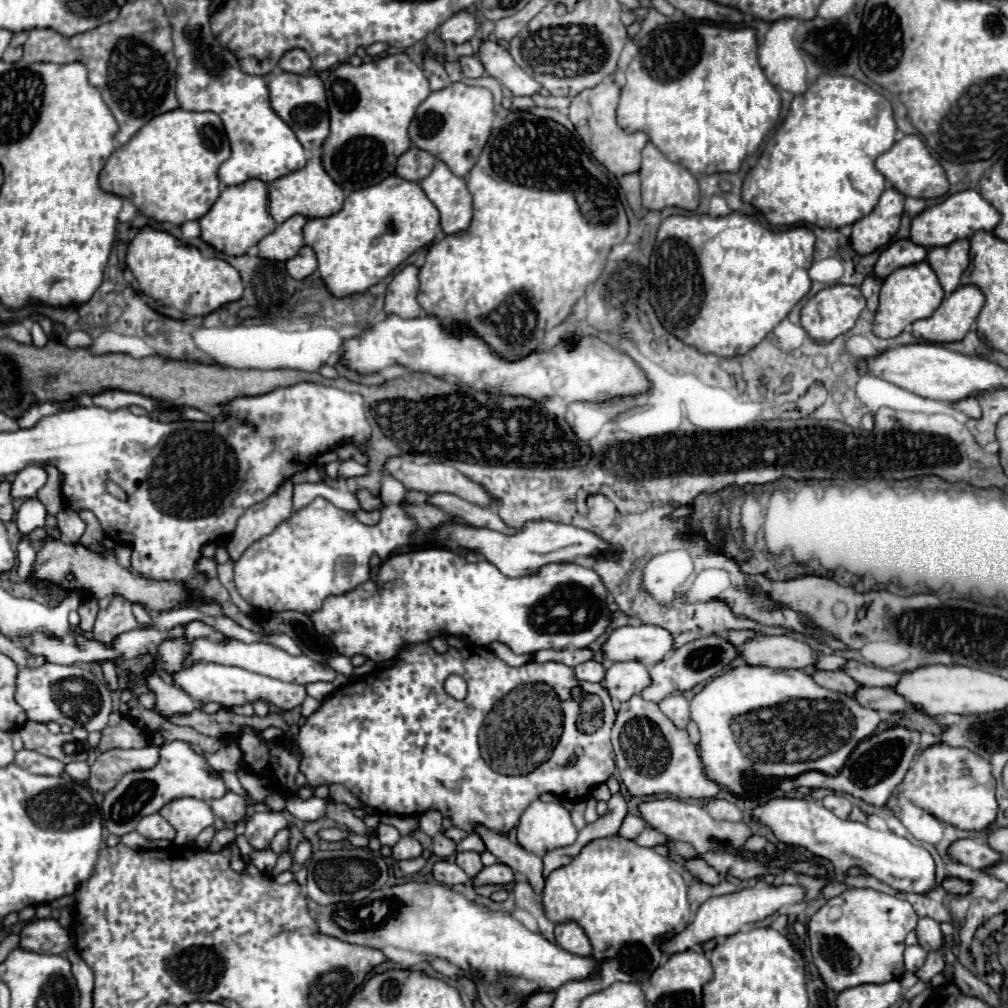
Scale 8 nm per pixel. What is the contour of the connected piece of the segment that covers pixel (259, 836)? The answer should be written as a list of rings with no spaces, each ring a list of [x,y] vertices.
[[[266,811],[266,813],[254,813],[246,821],[246,839],[254,849],[268,849],[272,837],[286,829],[288,821],[282,813],[276,811]]]

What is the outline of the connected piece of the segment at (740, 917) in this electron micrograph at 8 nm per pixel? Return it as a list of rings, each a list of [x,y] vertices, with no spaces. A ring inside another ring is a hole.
[[[762,879],[756,883],[756,887],[752,889],[742,889],[734,895],[724,895],[724,897],[714,897],[708,899],[696,913],[696,919],[678,935],[674,935],[672,939],[662,943],[662,951],[664,953],[678,953],[678,951],[686,951],[696,943],[704,943],[708,939],[716,939],[716,937],[728,937],[738,933],[740,929],[764,919],[766,915],[776,913],[780,907],[784,905],[794,905],[800,903],[804,899],[804,889],[798,885],[782,885],[782,887],[774,887],[764,883]]]

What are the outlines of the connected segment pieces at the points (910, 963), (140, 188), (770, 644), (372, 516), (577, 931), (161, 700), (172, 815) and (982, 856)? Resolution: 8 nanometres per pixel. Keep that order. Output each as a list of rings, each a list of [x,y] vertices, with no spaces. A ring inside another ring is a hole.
[[[912,945],[912,947],[906,947],[904,951],[904,963],[906,963],[906,971],[910,973],[916,973],[922,963],[926,961],[926,951],[920,947],[920,945]]]
[[[174,109],[164,115],[150,119],[126,145],[116,149],[100,171],[100,187],[106,193],[128,199],[142,215],[156,219],[160,223],[170,221],[182,225],[186,221],[198,221],[208,213],[220,195],[220,181],[216,177],[218,167],[230,157],[230,145],[216,113],[192,113],[184,109]]]
[[[756,637],[744,643],[742,649],[742,659],[748,665],[764,665],[764,667],[772,667],[772,669],[806,669],[812,667],[818,659],[818,651],[814,651],[808,643],[796,641],[792,637]]]
[[[360,509],[356,511],[356,517],[360,523],[364,525],[376,525],[380,521],[380,511],[378,509],[372,509],[372,511],[366,511],[366,509]]]
[[[574,921],[556,925],[556,943],[562,949],[566,949],[578,957],[590,957],[592,955],[592,945],[590,945],[586,933]]]
[[[152,671],[146,677],[146,685],[154,691],[156,695],[156,705],[154,711],[158,715],[162,715],[164,719],[170,719],[172,715],[190,715],[196,707],[194,707],[194,699],[180,687],[176,687],[174,683],[166,681],[164,677],[160,677],[156,671]]]
[[[194,797],[174,799],[166,803],[158,813],[176,829],[176,845],[186,845],[188,841],[194,841],[200,831],[214,825],[210,803]]]
[[[962,839],[950,847],[950,855],[962,863],[970,865],[974,869],[988,869],[1002,861],[1002,855],[994,851],[986,841],[980,839]]]

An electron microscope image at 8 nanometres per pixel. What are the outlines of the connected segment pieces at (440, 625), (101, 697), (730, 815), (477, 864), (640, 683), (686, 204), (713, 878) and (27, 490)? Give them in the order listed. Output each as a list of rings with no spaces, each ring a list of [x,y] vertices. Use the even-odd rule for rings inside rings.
[[[424,547],[424,549],[414,549],[410,553],[400,553],[400,555],[392,557],[392,559],[388,559],[388,561],[384,561],[382,569],[378,573],[378,583],[380,585],[374,585],[374,577],[372,577],[370,581],[358,585],[354,591],[350,591],[346,595],[326,599],[322,611],[316,611],[314,615],[310,615],[316,631],[320,635],[326,635],[334,643],[334,647],[338,649],[340,655],[346,655],[346,657],[364,655],[374,663],[382,663],[382,661],[390,661],[396,655],[398,647],[402,647],[402,643],[422,643],[422,641],[428,641],[430,637],[440,635],[442,631],[448,631],[448,633],[458,635],[458,637],[464,633],[464,635],[470,637],[470,643],[474,643],[474,645],[490,645],[492,641],[500,641],[500,643],[506,643],[514,653],[536,653],[540,649],[566,649],[568,645],[572,645],[572,647],[588,647],[590,643],[594,643],[606,631],[606,627],[610,625],[610,619],[612,619],[612,613],[604,603],[606,589],[604,589],[604,583],[602,583],[600,575],[596,571],[588,569],[588,567],[578,565],[578,563],[562,563],[562,565],[546,567],[546,571],[542,571],[542,575],[526,575],[526,577],[512,579],[512,577],[506,577],[504,573],[500,573],[498,567],[494,567],[488,561],[468,563],[462,555],[458,555],[458,553],[454,553],[454,551],[446,549],[446,547]]]
[[[44,663],[36,669],[20,669],[18,673],[18,703],[28,713],[30,721],[56,721],[68,727],[84,727],[86,731],[102,731],[112,713],[112,695],[102,679],[100,665],[52,665]]]
[[[710,799],[706,805],[706,811],[714,817],[714,819],[724,819],[724,821],[742,821],[742,811],[738,809],[738,805],[726,801],[726,799]]]
[[[456,853],[456,863],[470,877],[476,877],[482,871],[482,867],[484,867],[478,853]]]
[[[638,661],[612,663],[606,673],[604,687],[610,691],[614,701],[626,701],[632,695],[642,693],[652,683],[648,669]]]
[[[648,143],[642,151],[642,205],[650,211],[660,211],[664,207],[680,207],[686,211],[694,211],[698,207],[698,183],[690,171],[682,165],[668,161],[652,143]]]
[[[690,857],[690,859],[684,859],[682,861],[682,867],[684,871],[688,871],[694,879],[702,881],[702,883],[708,883],[708,885],[718,885],[722,881],[720,873],[710,867],[702,857]]]
[[[30,465],[22,469],[12,481],[12,497],[14,499],[30,499],[36,497],[38,489],[46,483],[48,473],[40,465]]]

